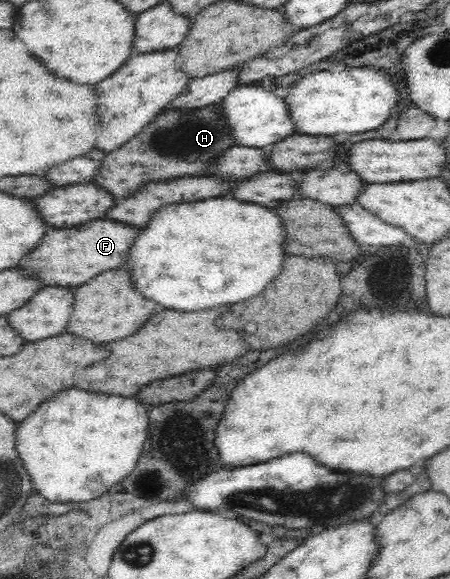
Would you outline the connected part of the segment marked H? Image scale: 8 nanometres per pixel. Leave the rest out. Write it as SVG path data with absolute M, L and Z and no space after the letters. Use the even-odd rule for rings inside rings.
M220 102L207 104L201 108L167 108L159 113L137 136L122 144L117 150L107 153L102 160L100 172L93 182L110 192L117 200L126 199L149 183L170 181L181 177L209 176L208 166L224 155L224 152L231 149L233 145L238 144L234 144L234 138L222 114Z

